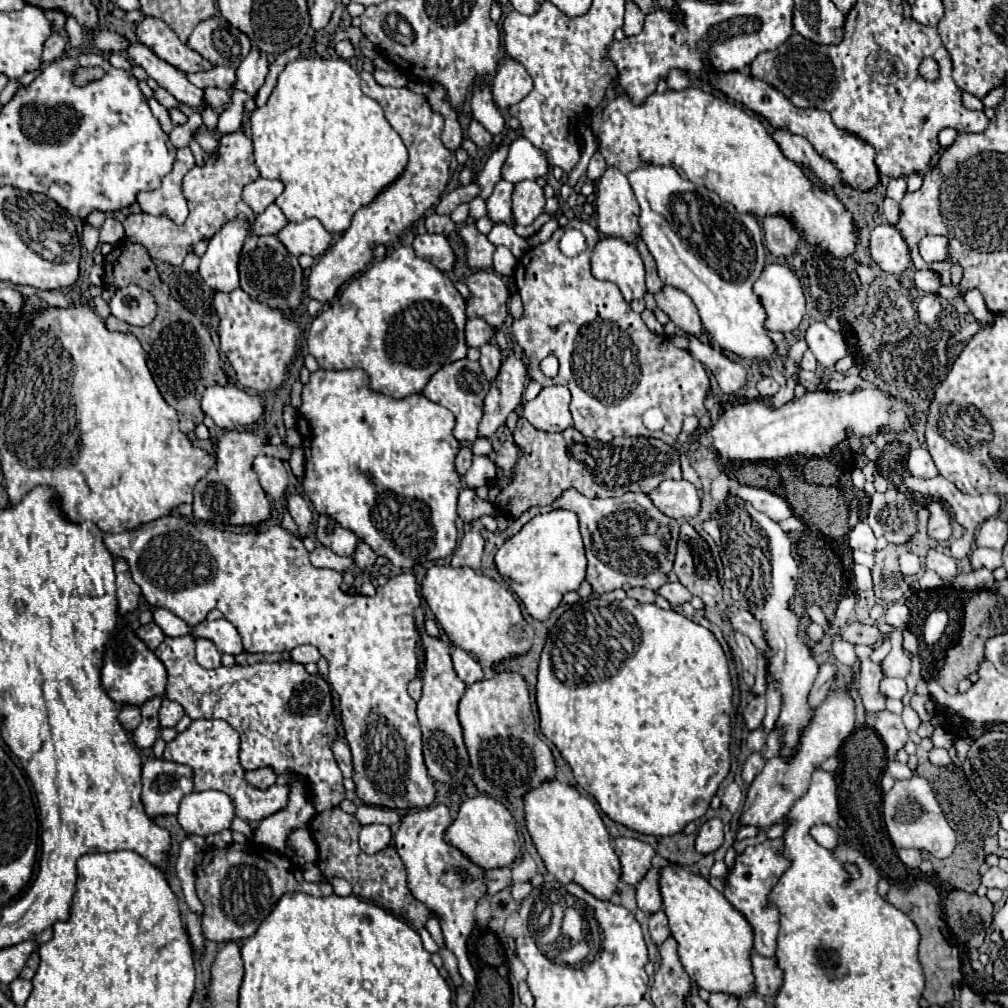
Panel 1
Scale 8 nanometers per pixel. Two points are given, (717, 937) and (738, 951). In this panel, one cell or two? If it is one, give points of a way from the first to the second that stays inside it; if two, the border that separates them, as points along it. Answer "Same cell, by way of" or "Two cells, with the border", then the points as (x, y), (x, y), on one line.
Same cell, by way of (738, 950)

